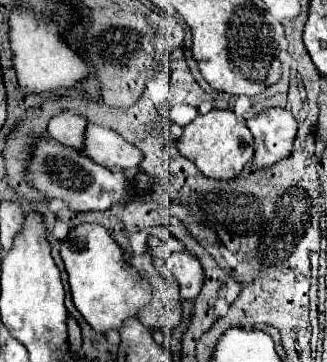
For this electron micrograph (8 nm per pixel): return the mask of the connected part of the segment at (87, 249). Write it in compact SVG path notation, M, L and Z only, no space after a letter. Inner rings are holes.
M81 224L61 242L61 258L69 276L75 308L95 332L121 330L123 322L137 318L139 310L151 304L151 286L125 260L123 250L99 224Z

